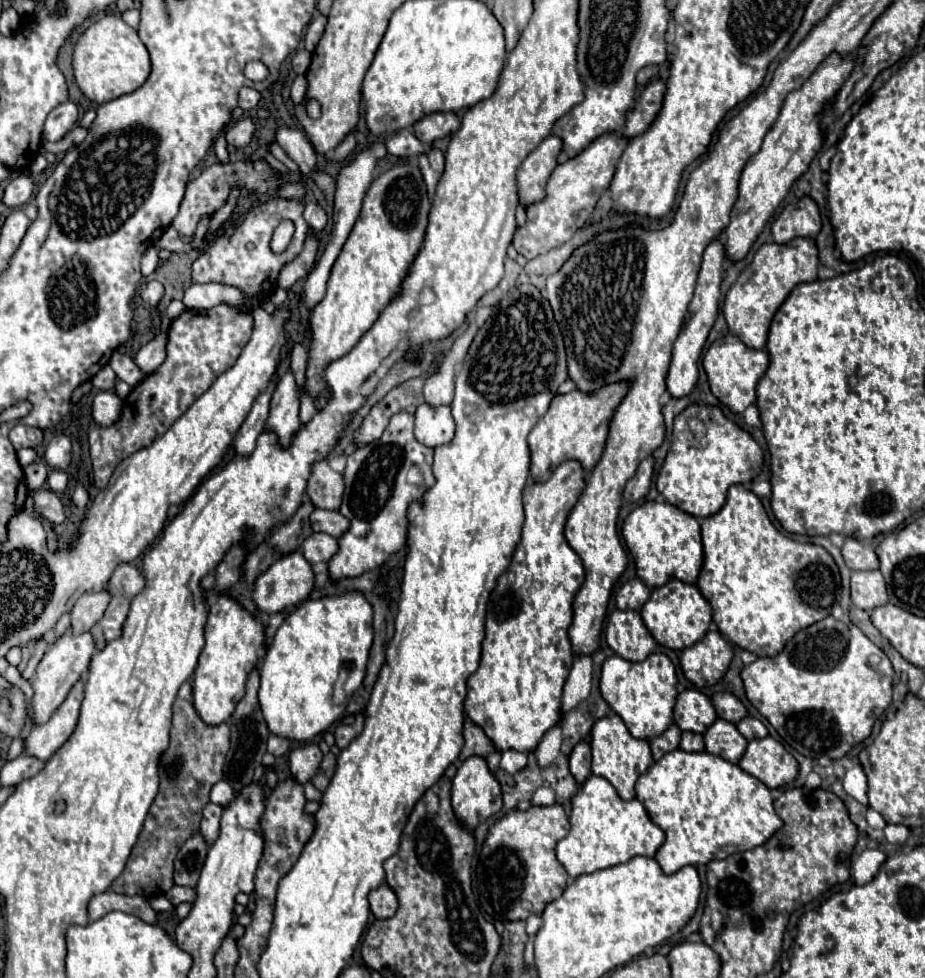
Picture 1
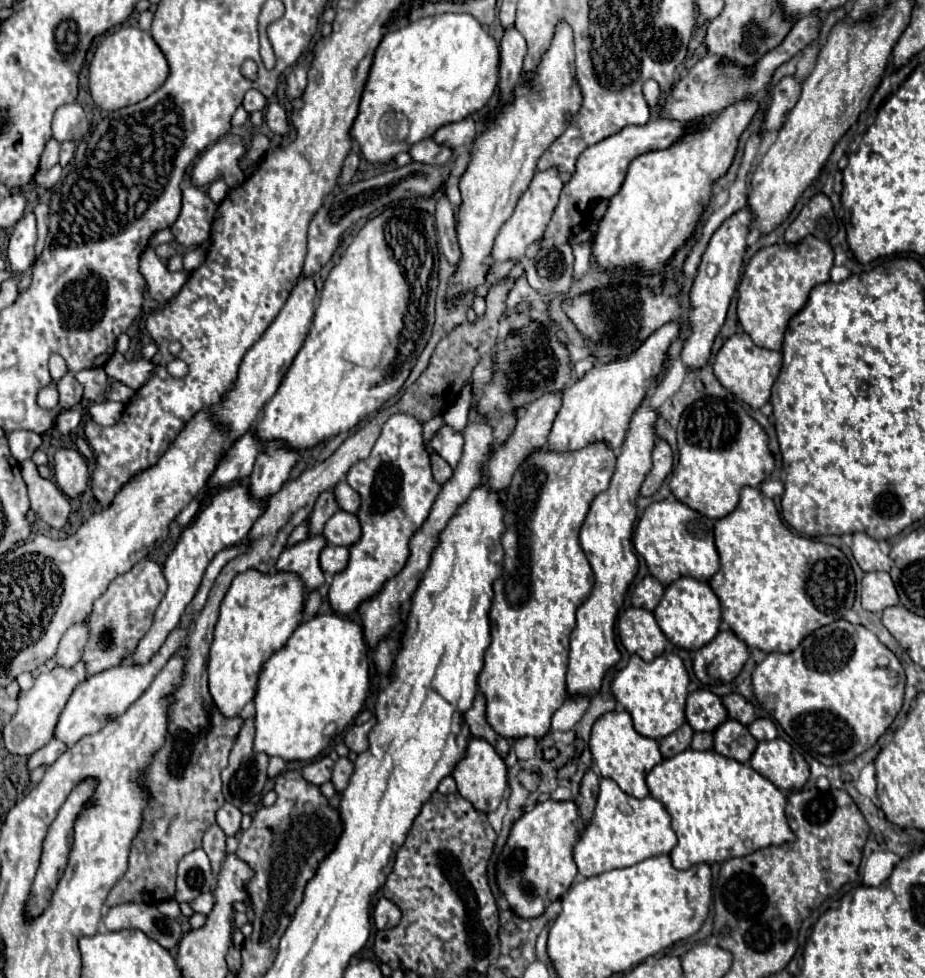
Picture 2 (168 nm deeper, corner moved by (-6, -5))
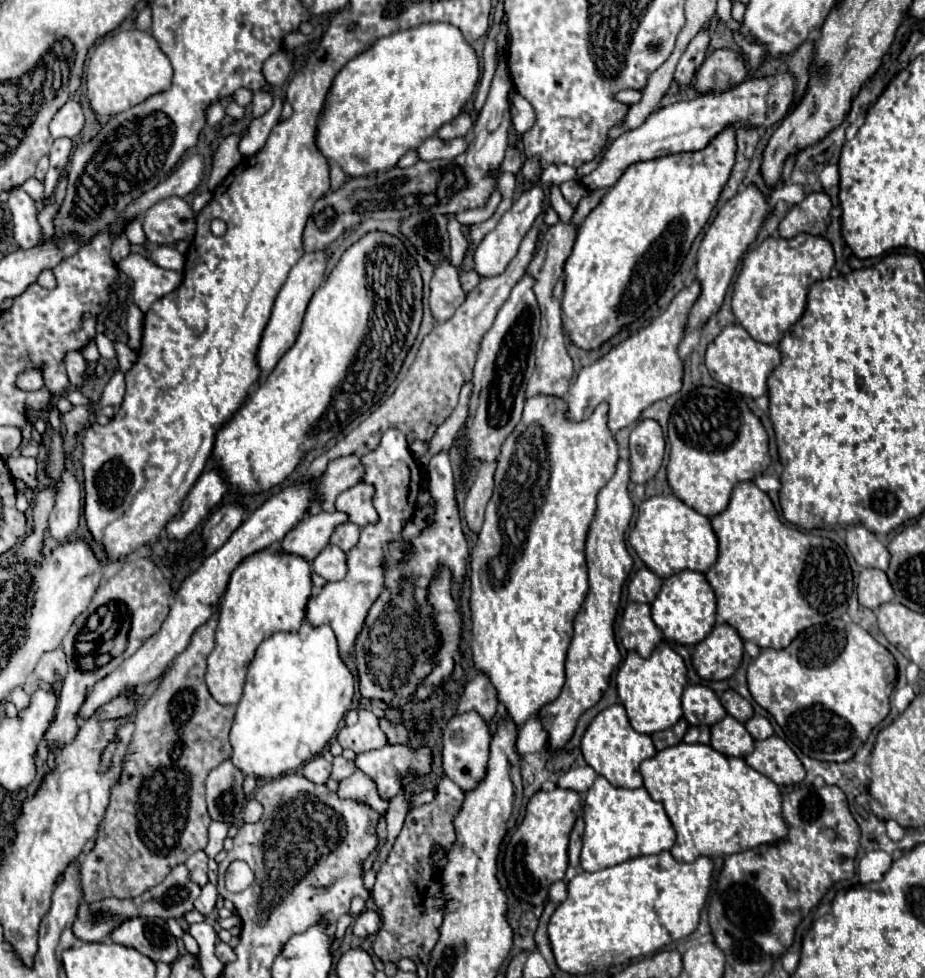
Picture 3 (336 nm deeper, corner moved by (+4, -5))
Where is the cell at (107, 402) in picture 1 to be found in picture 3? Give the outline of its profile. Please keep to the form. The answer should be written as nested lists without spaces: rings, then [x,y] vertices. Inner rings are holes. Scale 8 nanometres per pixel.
[[[73,350],[73,352],[67,352],[65,358],[63,358],[63,364],[67,368],[67,374],[69,374],[69,380],[73,386],[79,386],[83,382],[83,376],[85,376],[85,358],[81,356],[81,352]]]

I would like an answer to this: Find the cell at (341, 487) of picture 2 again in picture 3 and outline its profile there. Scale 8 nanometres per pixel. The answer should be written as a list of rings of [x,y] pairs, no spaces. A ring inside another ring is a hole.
[[[359,482],[337,496],[335,508],[349,514],[349,520],[361,528],[367,524],[377,524],[379,514],[373,508],[373,494],[375,488],[371,484]]]

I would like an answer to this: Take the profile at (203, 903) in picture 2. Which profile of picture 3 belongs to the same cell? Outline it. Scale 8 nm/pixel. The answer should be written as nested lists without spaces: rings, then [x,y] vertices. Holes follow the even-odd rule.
[[[207,882],[207,884],[201,888],[199,898],[195,900],[195,910],[207,916],[207,914],[211,914],[211,910],[215,908],[215,902],[217,902],[217,888],[215,888],[215,884]]]

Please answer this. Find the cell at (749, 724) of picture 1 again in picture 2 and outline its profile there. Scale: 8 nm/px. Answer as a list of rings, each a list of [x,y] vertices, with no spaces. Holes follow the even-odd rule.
[[[757,718],[753,724],[749,724],[749,732],[753,734],[755,740],[775,740],[777,738],[777,728],[771,720],[767,718]]]

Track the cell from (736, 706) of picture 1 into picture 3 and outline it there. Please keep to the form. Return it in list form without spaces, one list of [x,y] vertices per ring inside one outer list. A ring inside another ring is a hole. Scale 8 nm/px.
[[[725,690],[721,696],[721,704],[725,706],[727,714],[731,714],[733,718],[741,722],[747,722],[753,716],[753,706],[735,690]]]

